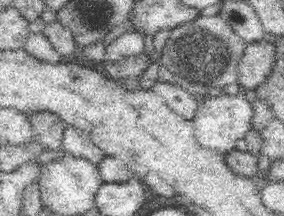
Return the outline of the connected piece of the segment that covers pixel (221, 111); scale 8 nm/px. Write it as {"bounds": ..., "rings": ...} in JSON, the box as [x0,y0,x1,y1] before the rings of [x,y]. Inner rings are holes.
{"bounds":[194,89,254,154],"rings":[[[240,89],[238,94],[222,92],[219,96],[202,97],[194,118],[195,134],[205,148],[215,149],[220,153],[228,154],[230,151],[235,150],[236,142],[244,139],[246,133],[254,128],[254,118],[254,104],[248,100],[243,89]]]}

